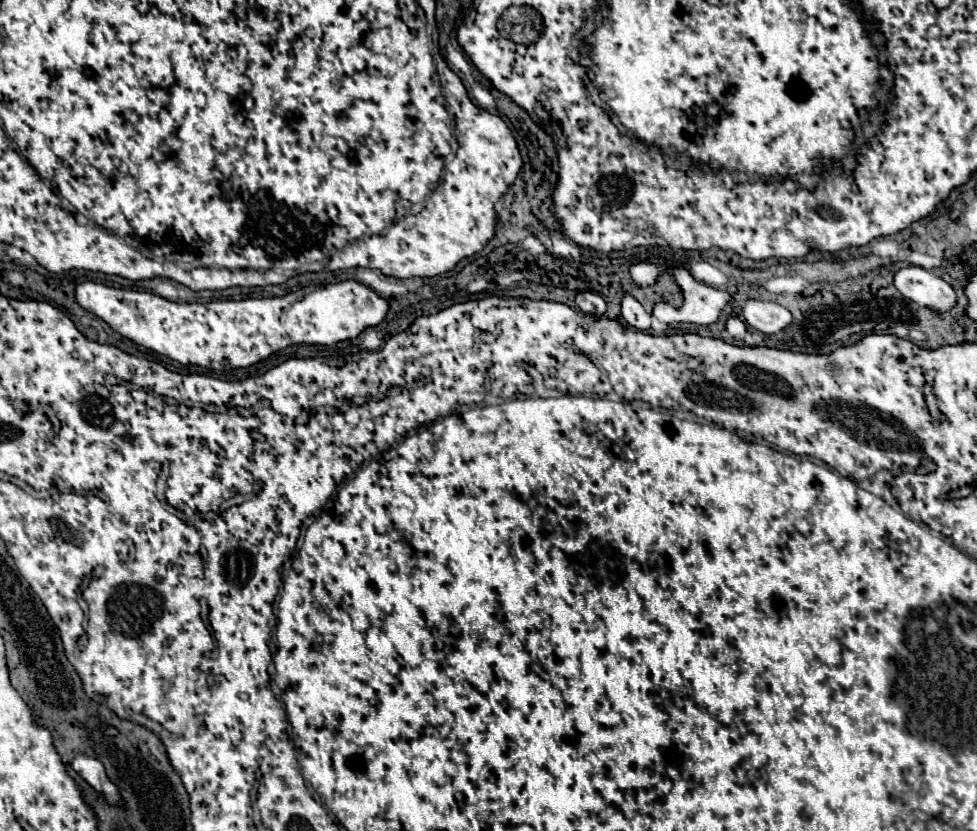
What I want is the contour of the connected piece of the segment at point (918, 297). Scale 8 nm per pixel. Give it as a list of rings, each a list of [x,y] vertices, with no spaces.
[[[904,267],[894,275],[896,289],[910,301],[936,313],[946,313],[956,305],[954,289],[922,267]]]

